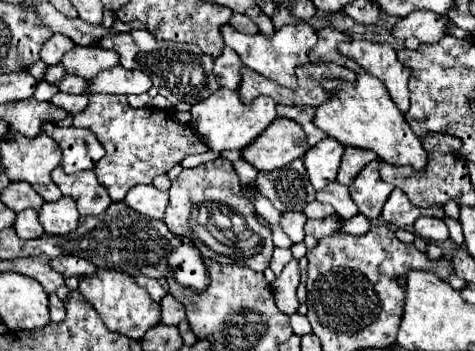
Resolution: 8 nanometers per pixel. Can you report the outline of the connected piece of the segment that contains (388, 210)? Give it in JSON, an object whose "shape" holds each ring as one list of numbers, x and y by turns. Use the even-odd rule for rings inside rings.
{"shape":[[395,188,389,196,389,200,385,202,385,208,381,212,381,218,387,222,387,224,393,224,397,228,405,228,405,226,411,226,419,216,435,216,435,218,443,218,445,212,441,206,431,206,431,208,419,208,419,206,413,206,409,202,409,198,399,190]]}

